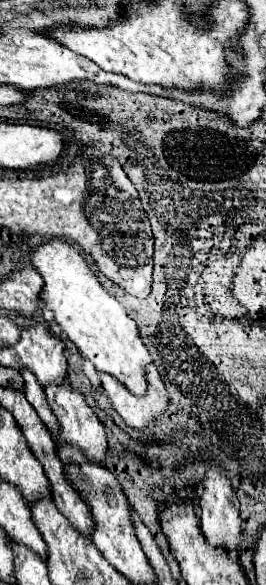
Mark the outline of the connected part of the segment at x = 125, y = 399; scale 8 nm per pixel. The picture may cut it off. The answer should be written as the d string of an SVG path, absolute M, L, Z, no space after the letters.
M156 366L146 368L146 378L148 378L148 390L144 396L132 396L116 378L110 378L108 374L100 374L102 378L102 388L108 394L114 410L122 416L126 424L140 432L148 432L160 416L170 406L170 396L164 386L164 380Z

